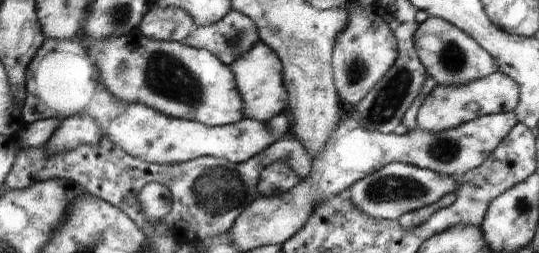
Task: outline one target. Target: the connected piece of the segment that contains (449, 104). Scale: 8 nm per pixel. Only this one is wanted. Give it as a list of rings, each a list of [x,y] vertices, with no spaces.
[[[496,70],[486,78],[464,86],[437,85],[426,96],[417,113],[416,128],[426,131],[441,132],[458,127],[463,123],[486,114],[514,112],[519,102],[518,84],[505,73]]]

